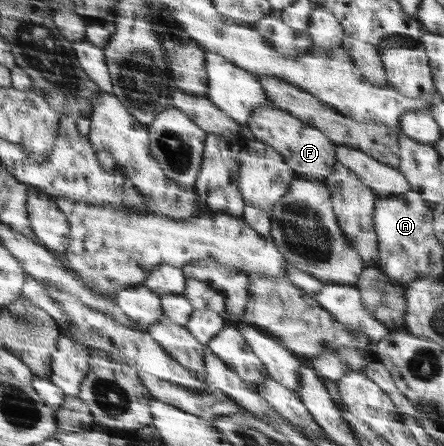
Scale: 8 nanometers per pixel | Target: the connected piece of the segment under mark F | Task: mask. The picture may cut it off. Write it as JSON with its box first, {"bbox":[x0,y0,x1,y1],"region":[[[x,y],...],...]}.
{"bbox":[247,101,336,182],"region":[[[270,101],[254,110],[253,116],[247,123],[250,132],[258,141],[273,146],[286,163],[293,167],[298,178],[306,178],[310,181],[320,182],[328,179],[333,173],[336,157],[334,157],[334,143],[328,135],[322,134],[317,127],[302,122],[300,118],[293,117],[291,113],[279,109]]]}

